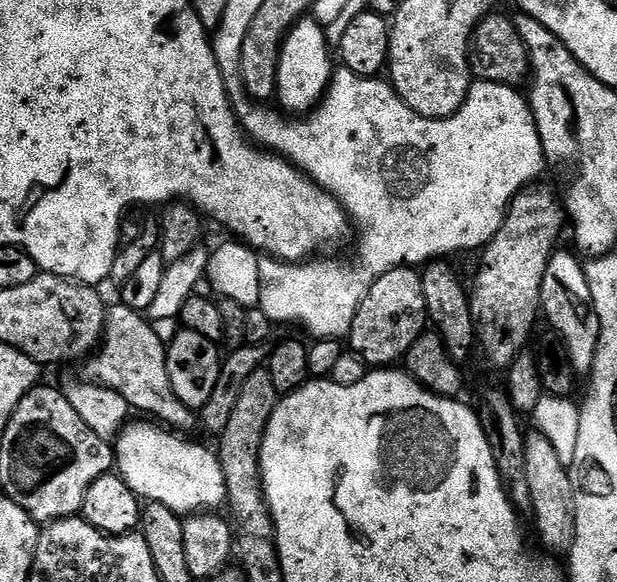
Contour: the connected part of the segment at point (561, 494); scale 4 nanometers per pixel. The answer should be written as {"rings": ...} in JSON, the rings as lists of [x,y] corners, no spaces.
{"rings":[[[532,432],[524,439],[526,452],[526,488],[530,488],[532,501],[530,513],[536,517],[536,534],[552,556],[567,556],[572,552],[576,535],[576,509],[574,488],[569,467],[562,465],[551,447],[551,442],[539,432]]]}

